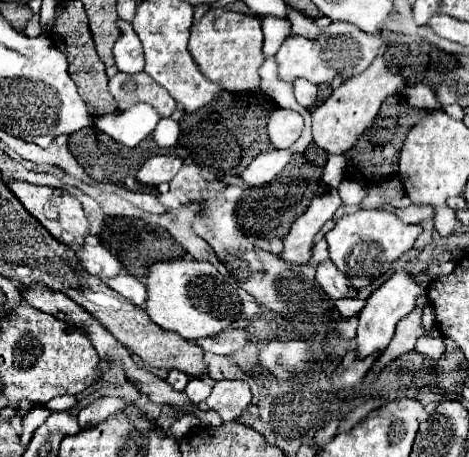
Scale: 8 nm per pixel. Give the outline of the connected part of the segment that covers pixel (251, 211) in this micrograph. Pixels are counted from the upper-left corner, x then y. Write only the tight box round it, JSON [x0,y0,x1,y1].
[235,153,329,239]

